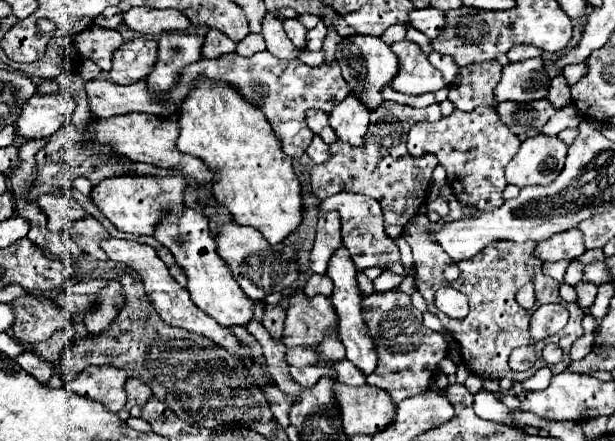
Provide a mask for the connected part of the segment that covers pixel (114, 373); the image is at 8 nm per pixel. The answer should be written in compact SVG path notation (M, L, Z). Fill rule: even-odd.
M110 365L86 367L76 379L70 381L70 389L82 397L100 401L108 411L118 413L126 405L126 371Z

